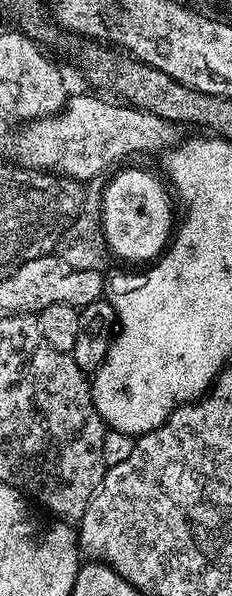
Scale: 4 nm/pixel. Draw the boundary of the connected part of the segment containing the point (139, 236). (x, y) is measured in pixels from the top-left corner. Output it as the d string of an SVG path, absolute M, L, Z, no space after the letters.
M127 168L117 173L106 186L103 192L103 210L101 209L102 228L106 247L114 257L119 256L123 260L145 264L154 261L168 247L175 220L173 224L173 212L169 202L171 194L168 185L160 175L158 176L147 168Z

